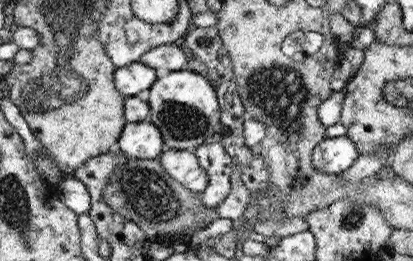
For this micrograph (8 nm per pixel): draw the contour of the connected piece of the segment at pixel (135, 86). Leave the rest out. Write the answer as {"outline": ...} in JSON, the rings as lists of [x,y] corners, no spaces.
{"outline":[[[140,61],[118,68],[113,74],[114,84],[127,97],[137,96],[141,91],[153,87],[158,80],[157,70]]]}

